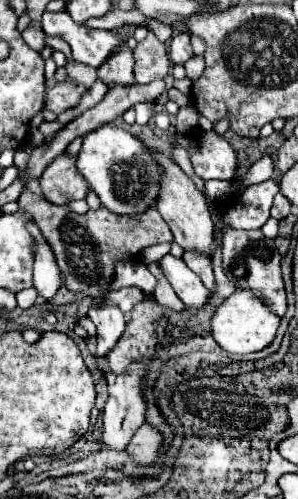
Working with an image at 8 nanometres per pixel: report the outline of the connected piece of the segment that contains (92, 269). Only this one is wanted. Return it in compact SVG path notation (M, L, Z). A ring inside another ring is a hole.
M30 178L18 198L20 210L28 212L36 226L40 228L46 242L52 246L56 262L60 266L60 272L64 276L64 284L82 296L100 296L106 292L106 286L110 284L112 272L114 272L114 258L134 258L132 254L140 252L146 246L152 244L164 244L172 242L170 228L158 214L154 206L146 210L144 216L138 218L126 218L116 216L104 206L98 210L88 210L86 214L76 214L66 206L54 206L46 202L46 198L40 192L38 180Z

